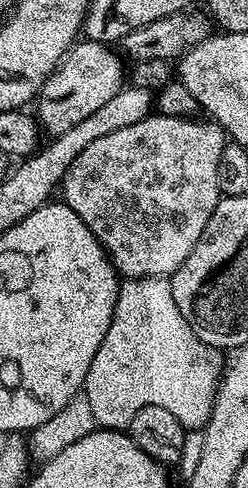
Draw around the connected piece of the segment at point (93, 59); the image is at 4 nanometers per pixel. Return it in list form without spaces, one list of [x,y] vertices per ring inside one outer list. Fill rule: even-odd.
[[[76,40],[64,55],[60,65],[41,87],[37,98],[37,106],[39,105],[37,120],[46,132],[47,129],[51,132],[52,138],[59,137],[65,131],[69,131],[69,127],[81,123],[81,119],[93,115],[93,111],[97,111],[97,107],[104,105],[105,99],[109,99],[112,92],[120,88],[121,81],[118,77],[120,54],[110,53],[107,49],[110,48],[102,41]]]

